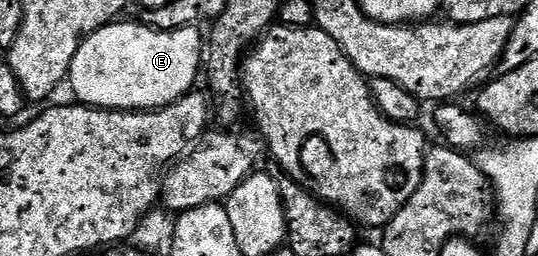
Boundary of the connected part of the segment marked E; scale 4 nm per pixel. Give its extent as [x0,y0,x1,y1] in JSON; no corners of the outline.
[69,21,205,111]

